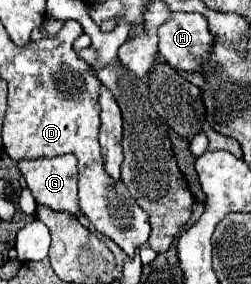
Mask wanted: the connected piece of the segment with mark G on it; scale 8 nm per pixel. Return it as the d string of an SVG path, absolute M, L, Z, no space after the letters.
M63 154L57 158L43 158L43 160L21 160L19 170L27 180L29 190L37 204L47 206L51 210L67 212L73 218L81 216L81 206L77 198L77 158L73 154Z

